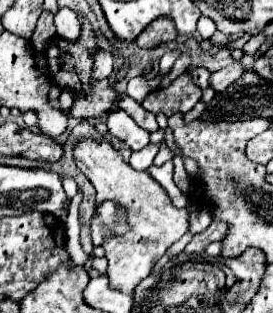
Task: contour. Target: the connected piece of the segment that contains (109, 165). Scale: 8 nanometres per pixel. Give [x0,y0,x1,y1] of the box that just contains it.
[74,139,188,293]

